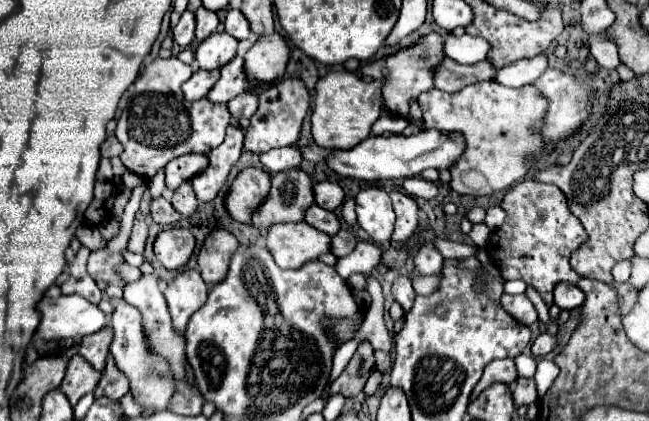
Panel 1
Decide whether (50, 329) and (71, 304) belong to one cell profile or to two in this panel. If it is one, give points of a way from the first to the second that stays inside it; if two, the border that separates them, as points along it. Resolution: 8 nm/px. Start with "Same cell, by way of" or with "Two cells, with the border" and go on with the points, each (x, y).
Same cell, by way of (61, 318)

